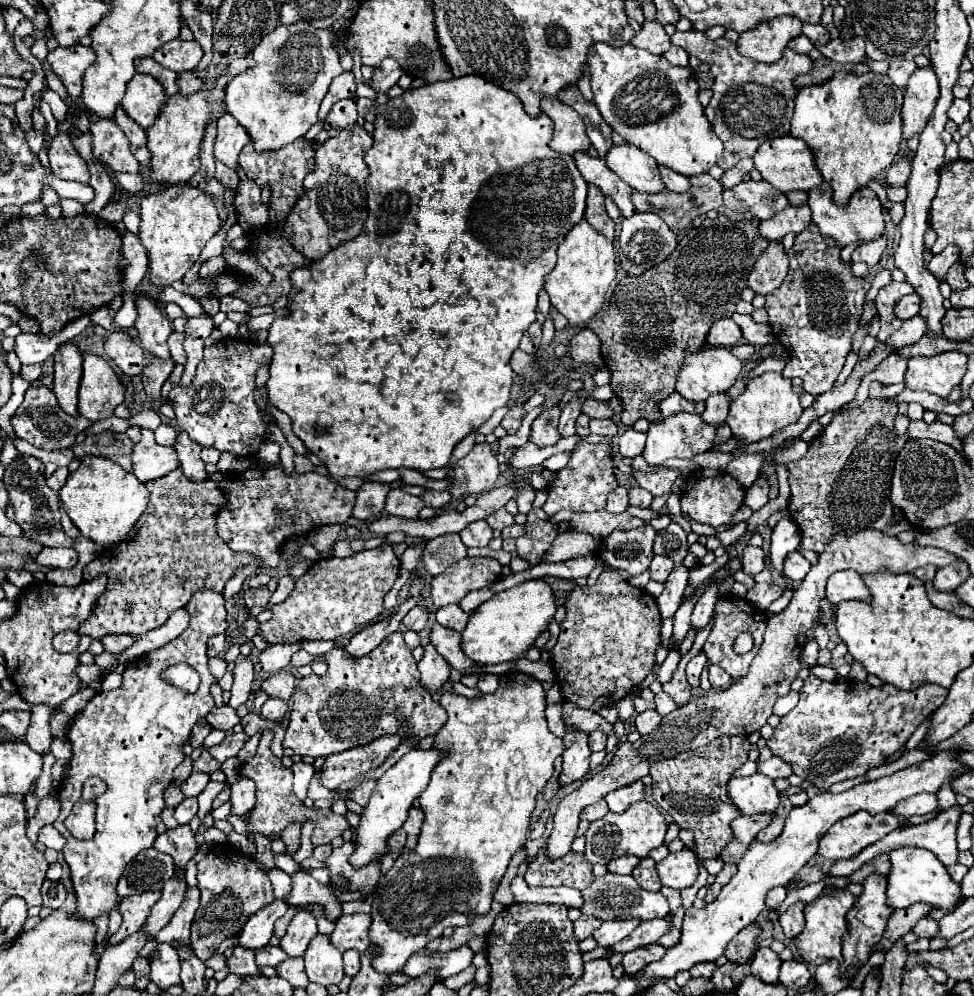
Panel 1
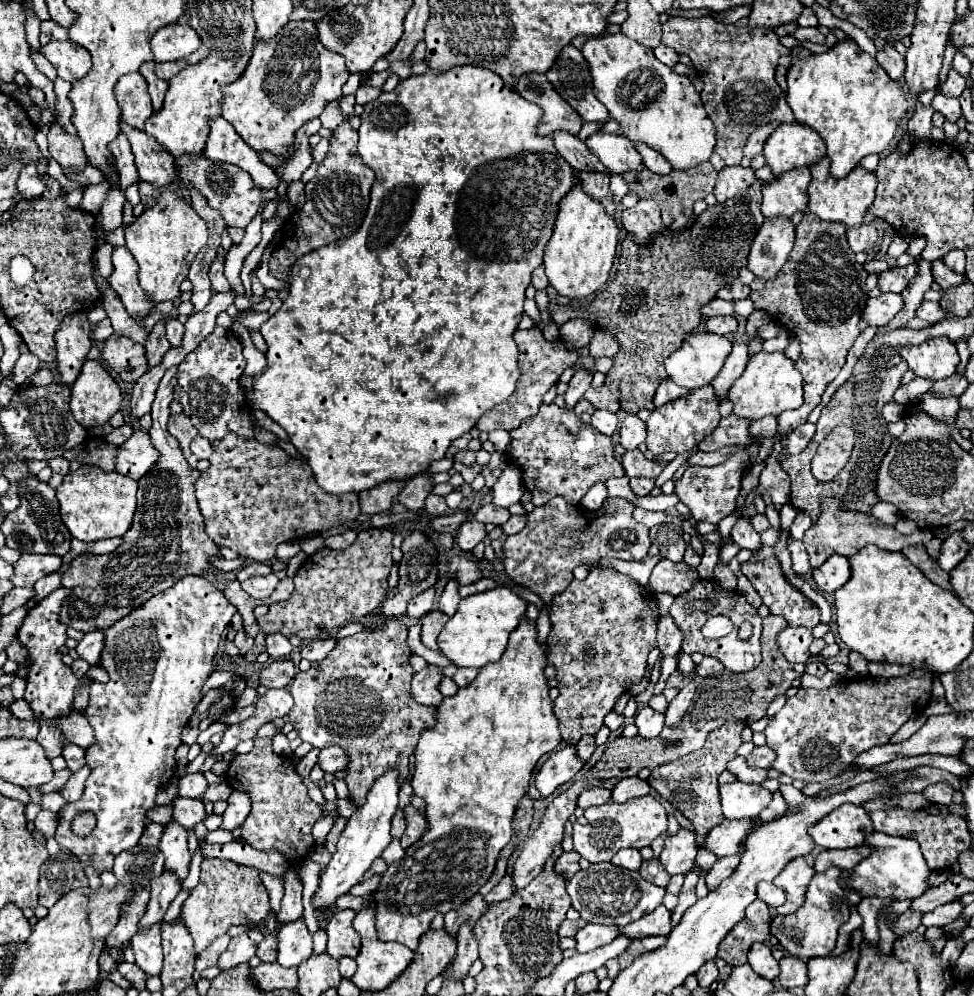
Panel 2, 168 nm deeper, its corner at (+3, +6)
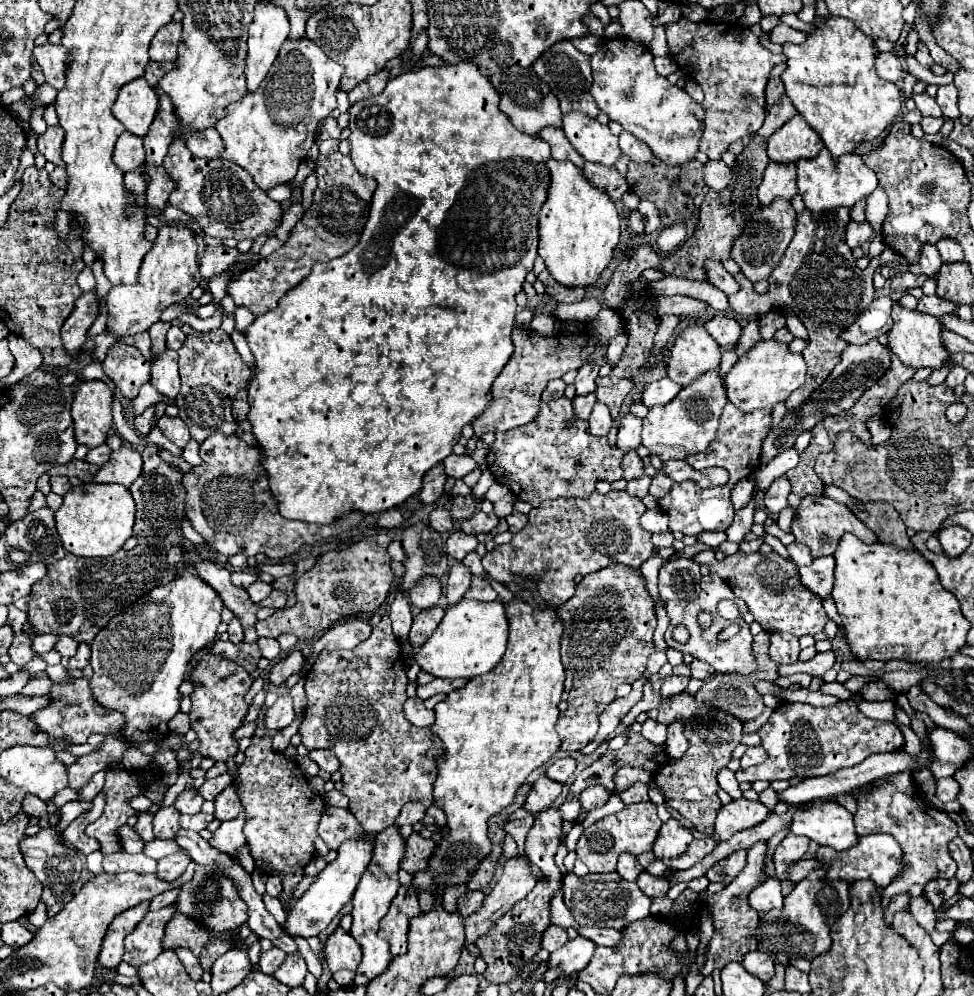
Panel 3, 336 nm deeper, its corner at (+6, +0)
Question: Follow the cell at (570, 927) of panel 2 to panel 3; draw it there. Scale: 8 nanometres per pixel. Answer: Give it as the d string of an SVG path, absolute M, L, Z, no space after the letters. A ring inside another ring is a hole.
M548 926L542 934L542 948L548 952L554 952L556 948L564 946L564 942L568 940L568 934L564 928L556 928L556 926Z

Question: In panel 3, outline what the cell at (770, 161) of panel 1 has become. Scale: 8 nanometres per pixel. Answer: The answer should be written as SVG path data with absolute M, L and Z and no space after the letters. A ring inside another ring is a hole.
M796 114L782 128L768 138L768 156L776 162L798 162L800 158L814 158L824 148L818 132Z

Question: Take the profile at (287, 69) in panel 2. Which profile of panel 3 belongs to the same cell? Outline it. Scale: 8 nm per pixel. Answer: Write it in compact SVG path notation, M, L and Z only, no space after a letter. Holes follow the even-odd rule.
M306 38L298 40L298 44L286 40L276 64L270 68L256 94L246 94L216 122L214 128L224 142L222 158L242 166L262 190L294 180L300 162L316 142L320 120L336 108L336 92L342 74L344 66L328 60L316 44Z

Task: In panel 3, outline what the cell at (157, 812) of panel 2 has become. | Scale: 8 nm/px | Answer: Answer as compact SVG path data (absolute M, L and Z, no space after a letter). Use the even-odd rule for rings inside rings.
M148 812L138 814L138 822L134 824L134 830L138 832L138 836L140 836L144 842L154 840L154 832L152 832L152 814L148 814Z

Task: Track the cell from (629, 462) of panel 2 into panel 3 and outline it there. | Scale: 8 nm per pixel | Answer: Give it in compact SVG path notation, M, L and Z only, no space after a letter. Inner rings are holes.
M630 450L624 454L622 458L622 470L624 470L624 480L632 480L638 478L642 472L642 458L636 454L636 450Z

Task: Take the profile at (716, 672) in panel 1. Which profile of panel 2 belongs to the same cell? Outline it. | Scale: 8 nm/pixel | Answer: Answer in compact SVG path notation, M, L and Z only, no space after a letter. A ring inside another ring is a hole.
M705 656L703 662L697 666L697 674L703 676L703 678L717 678L723 674L723 664L717 660L717 658L711 658L711 656Z

